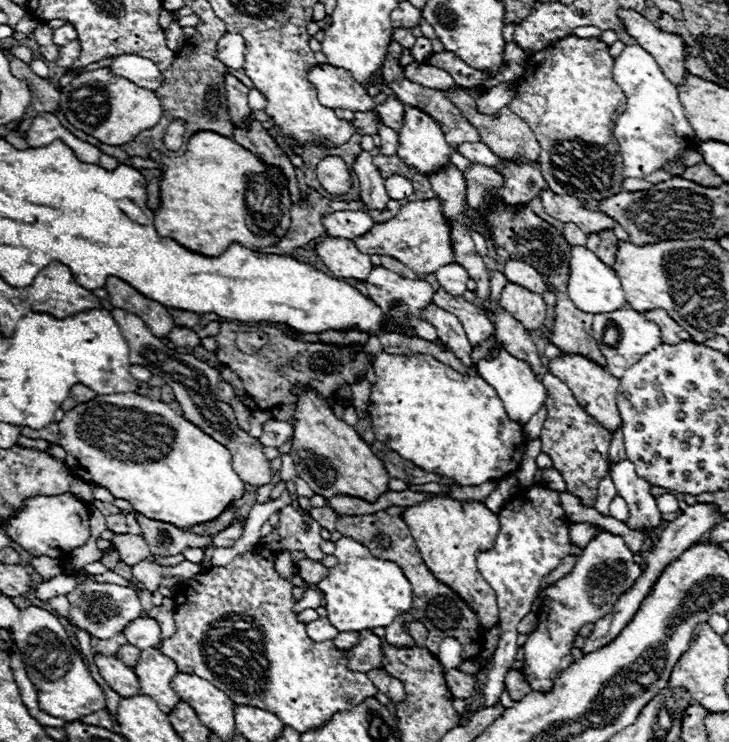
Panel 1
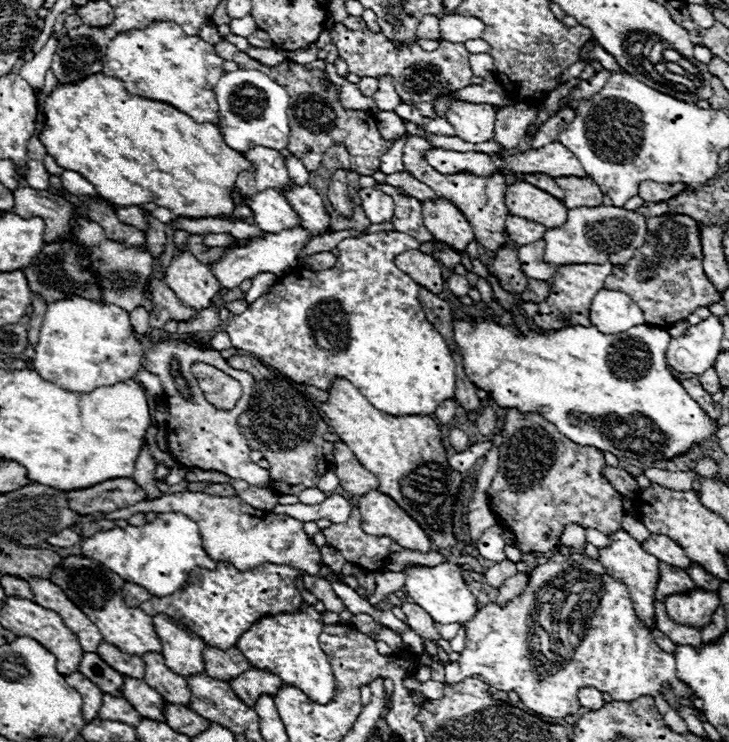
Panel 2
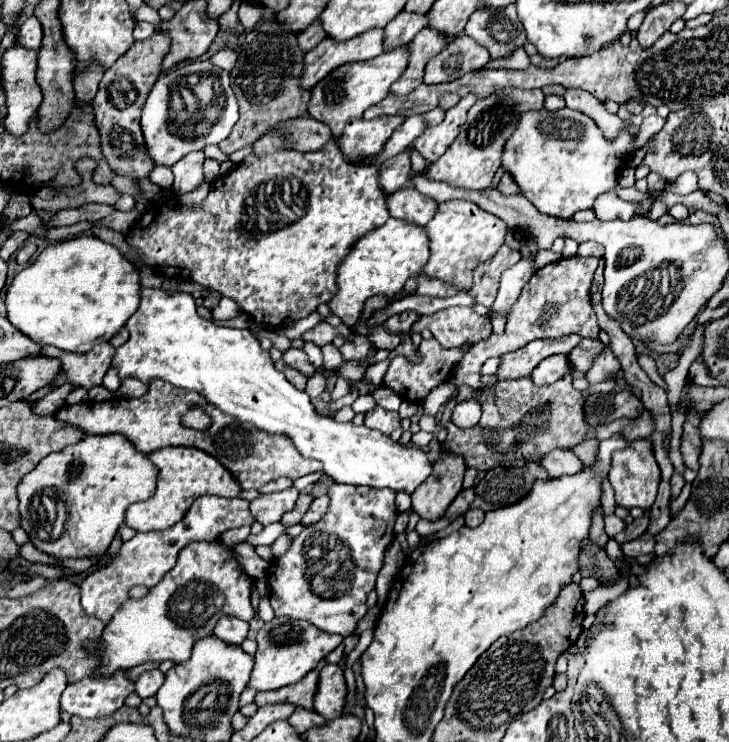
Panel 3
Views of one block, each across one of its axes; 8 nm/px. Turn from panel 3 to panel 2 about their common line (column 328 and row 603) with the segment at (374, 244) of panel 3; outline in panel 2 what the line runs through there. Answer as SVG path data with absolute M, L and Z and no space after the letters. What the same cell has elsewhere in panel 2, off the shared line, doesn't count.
M302 602L298 612L280 612L274 616L260 618L240 636L236 646L242 650L242 654L252 666L278 674L284 684L300 686L300 690L304 690L304 694L308 694L308 698L312 698L314 702L330 702L336 690L336 680L328 656L318 644L322 628L322 614L316 612L314 606Z

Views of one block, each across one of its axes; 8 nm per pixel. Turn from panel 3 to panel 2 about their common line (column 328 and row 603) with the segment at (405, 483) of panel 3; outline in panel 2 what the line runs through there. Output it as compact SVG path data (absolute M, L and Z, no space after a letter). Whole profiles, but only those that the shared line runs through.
M444 562L434 568L412 568L412 570L408 570L408 578L406 578L404 588L406 588L406 594L418 606L422 606L432 616L434 622L440 622L440 624L452 624L452 622L464 624L468 620L472 620L478 612L476 598L470 592L468 584L464 582L462 568L458 564Z

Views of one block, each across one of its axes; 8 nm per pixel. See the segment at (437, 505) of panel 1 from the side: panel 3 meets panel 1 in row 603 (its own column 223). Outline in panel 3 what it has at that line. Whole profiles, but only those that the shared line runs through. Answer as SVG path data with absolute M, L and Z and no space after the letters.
M160 448L156 452L150 452L148 458L158 466L158 488L156 494L144 502L136 502L126 510L126 522L138 532L148 530L164 530L172 524L180 522L192 502L204 494L216 494L234 498L240 496L242 488L232 480L232 474L226 472L226 468L214 460L214 456L208 456L206 452L200 452L198 448Z

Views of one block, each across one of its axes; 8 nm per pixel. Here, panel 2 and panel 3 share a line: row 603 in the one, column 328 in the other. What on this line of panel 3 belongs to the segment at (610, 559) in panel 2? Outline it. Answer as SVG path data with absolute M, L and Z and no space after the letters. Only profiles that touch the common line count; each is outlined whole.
M272 618L258 632L258 650L254 656L254 670L248 686L256 688L258 692L264 692L294 684L300 678L304 678L310 670L314 670L316 664L324 656L328 656L338 644L342 644L342 636L320 632L312 624L306 624L304 620Z

